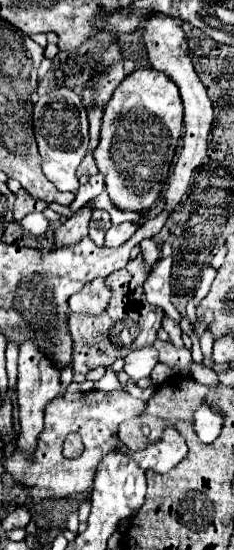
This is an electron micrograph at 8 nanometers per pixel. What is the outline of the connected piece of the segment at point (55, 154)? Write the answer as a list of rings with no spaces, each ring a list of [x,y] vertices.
[[[59,87],[41,95],[33,109],[33,131],[39,143],[39,153],[43,157],[43,173],[53,181],[59,191],[77,191],[77,167],[89,147],[89,117],[79,95],[71,89]]]

